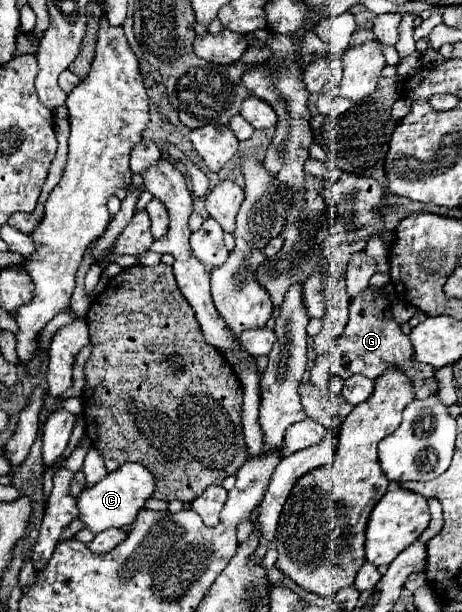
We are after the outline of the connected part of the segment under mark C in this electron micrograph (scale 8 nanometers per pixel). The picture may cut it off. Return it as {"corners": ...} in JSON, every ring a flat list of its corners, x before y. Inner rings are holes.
{"corners":[[124,462,118,470,108,472,100,482,94,486,88,486,80,492,76,498,76,506,80,510,80,520,86,524,88,530,94,534,106,530,106,528,128,528,134,522,134,516,144,506,148,498,152,498,154,492,154,478,152,474,142,466,134,462]]}

